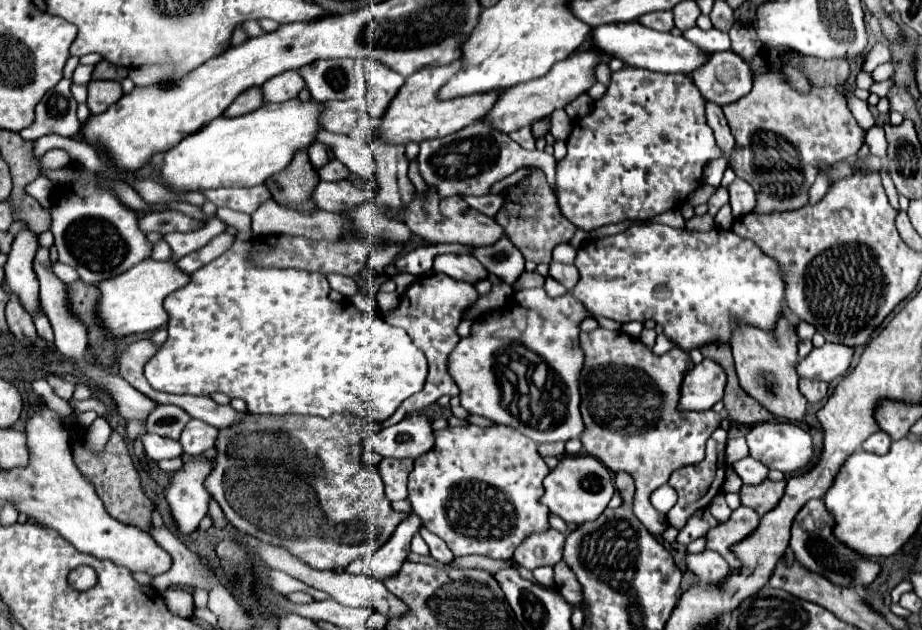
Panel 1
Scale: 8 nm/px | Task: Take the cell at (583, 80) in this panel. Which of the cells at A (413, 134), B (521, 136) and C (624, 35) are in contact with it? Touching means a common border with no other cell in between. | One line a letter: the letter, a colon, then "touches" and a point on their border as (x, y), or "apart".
A: touches (492, 106)
B: touches (518, 129)
C: touches (599, 49)

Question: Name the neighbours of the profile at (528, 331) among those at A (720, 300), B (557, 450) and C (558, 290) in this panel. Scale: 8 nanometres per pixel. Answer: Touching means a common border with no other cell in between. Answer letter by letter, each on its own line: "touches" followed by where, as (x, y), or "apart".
A: touches (582, 303)
B: touches (551, 442)
C: touches (552, 297)

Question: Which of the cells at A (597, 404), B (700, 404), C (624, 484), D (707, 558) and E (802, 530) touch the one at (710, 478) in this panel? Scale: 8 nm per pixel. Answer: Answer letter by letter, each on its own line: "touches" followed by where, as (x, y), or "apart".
A: touches (699, 461)
B: apart
C: apart
D: apart
E: apart

